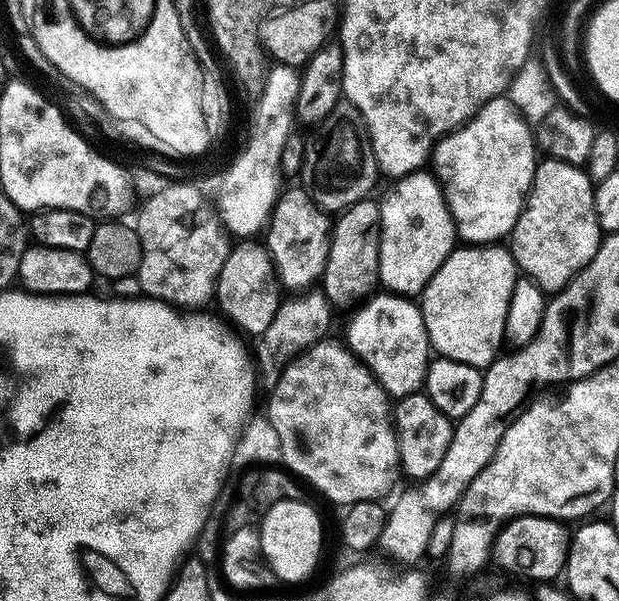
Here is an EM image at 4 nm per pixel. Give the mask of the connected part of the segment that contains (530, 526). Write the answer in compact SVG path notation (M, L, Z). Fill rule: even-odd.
M526 514L520 518L507 521L495 535L495 543L491 545L491 562L499 565L501 569L511 574L520 574L523 578L532 578L535 584L547 584L555 577L564 573L567 564L567 553L571 547L570 529L566 530L564 523L558 518L542 518L536 514Z

